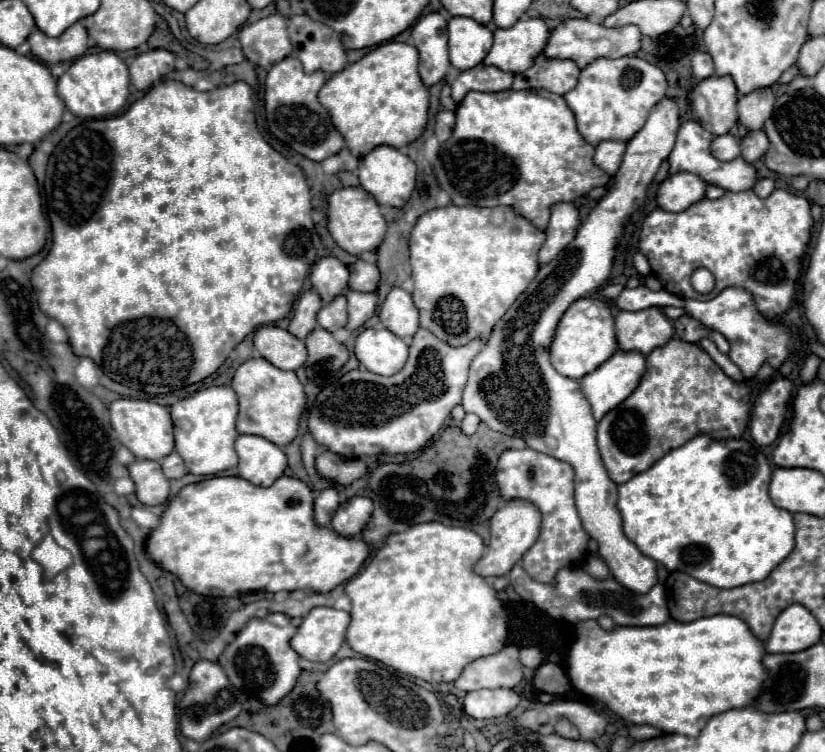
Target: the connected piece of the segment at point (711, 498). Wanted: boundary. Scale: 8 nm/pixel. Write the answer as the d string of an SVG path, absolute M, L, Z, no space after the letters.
M698 435L694 439L690 439L688 443L684 443L682 447L678 449L672 449L668 455L664 455L662 459L658 459L648 471L642 471L638 475L634 475L628 483L622 483L618 485L618 511L622 515L622 521L624 521L624 533L626 537L646 555L646 557L652 557L656 563L662 563L668 571L682 571L682 573L688 573L690 577L702 581L702 583L708 583L712 587L720 587L720 589L732 589L732 587L740 587L740 585L746 585L746 583L756 583L756 581L764 581L770 571L782 563L790 551L794 549L794 521L792 521L792 513L786 511L786 509L778 509L772 501L770 501L770 495L768 495L768 485L770 485L770 475L772 475L772 469L770 469L770 463L768 459L764 457L764 453L756 453L748 443L748 439L728 439L728 441L712 441L710 437L706 435Z

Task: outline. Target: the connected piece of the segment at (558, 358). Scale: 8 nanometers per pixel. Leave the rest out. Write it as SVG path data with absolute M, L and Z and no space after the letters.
M582 297L582 299L574 301L562 315L548 351L550 351L552 367L564 377L580 379L586 373L592 373L594 369L598 369L616 351L614 317L612 317L608 305L600 299L594 301L590 297Z

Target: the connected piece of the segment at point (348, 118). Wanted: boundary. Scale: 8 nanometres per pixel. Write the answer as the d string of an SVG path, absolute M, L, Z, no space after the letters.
M408 43L378 45L360 61L334 73L320 89L318 99L328 107L336 131L344 135L346 147L358 159L378 145L400 149L416 141L428 121L428 87L418 75L418 51Z

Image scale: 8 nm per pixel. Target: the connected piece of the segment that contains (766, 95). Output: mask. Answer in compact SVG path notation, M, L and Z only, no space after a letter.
M758 89L748 95L742 95L738 99L738 121L750 131L762 129L768 115L772 115L774 101L776 97L770 89Z

